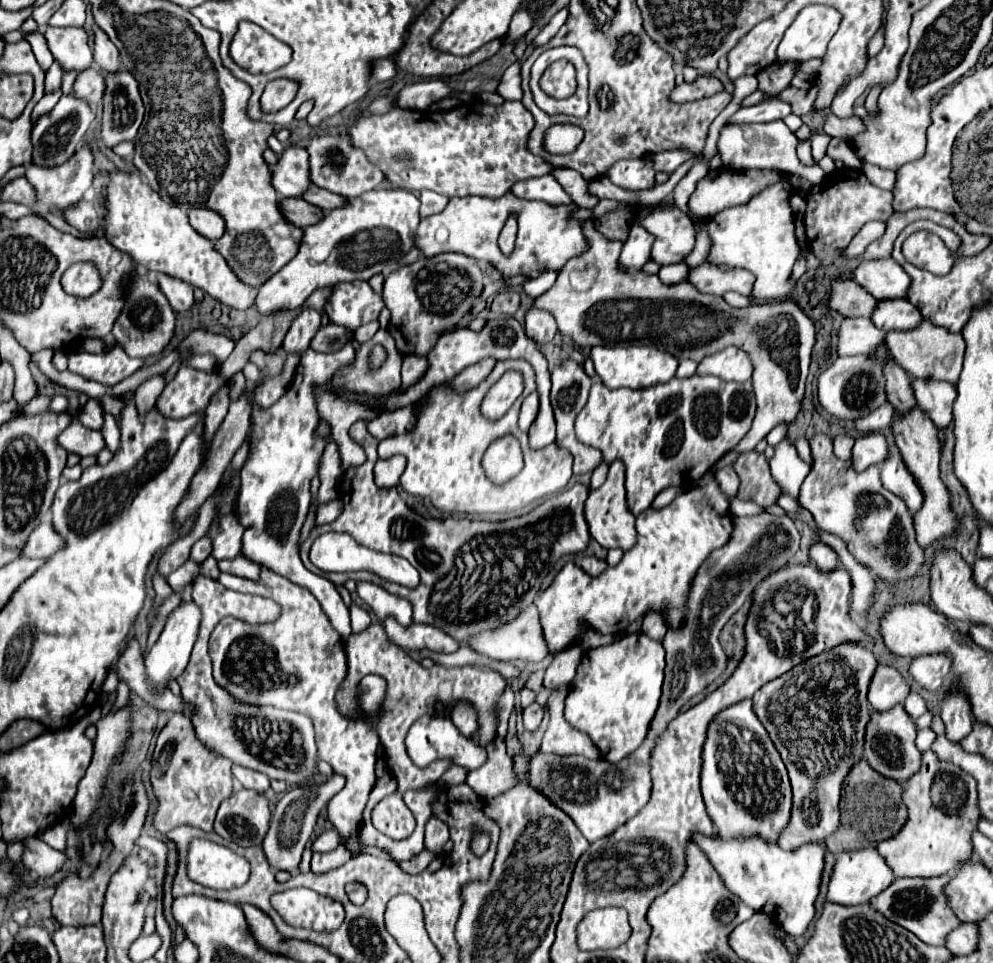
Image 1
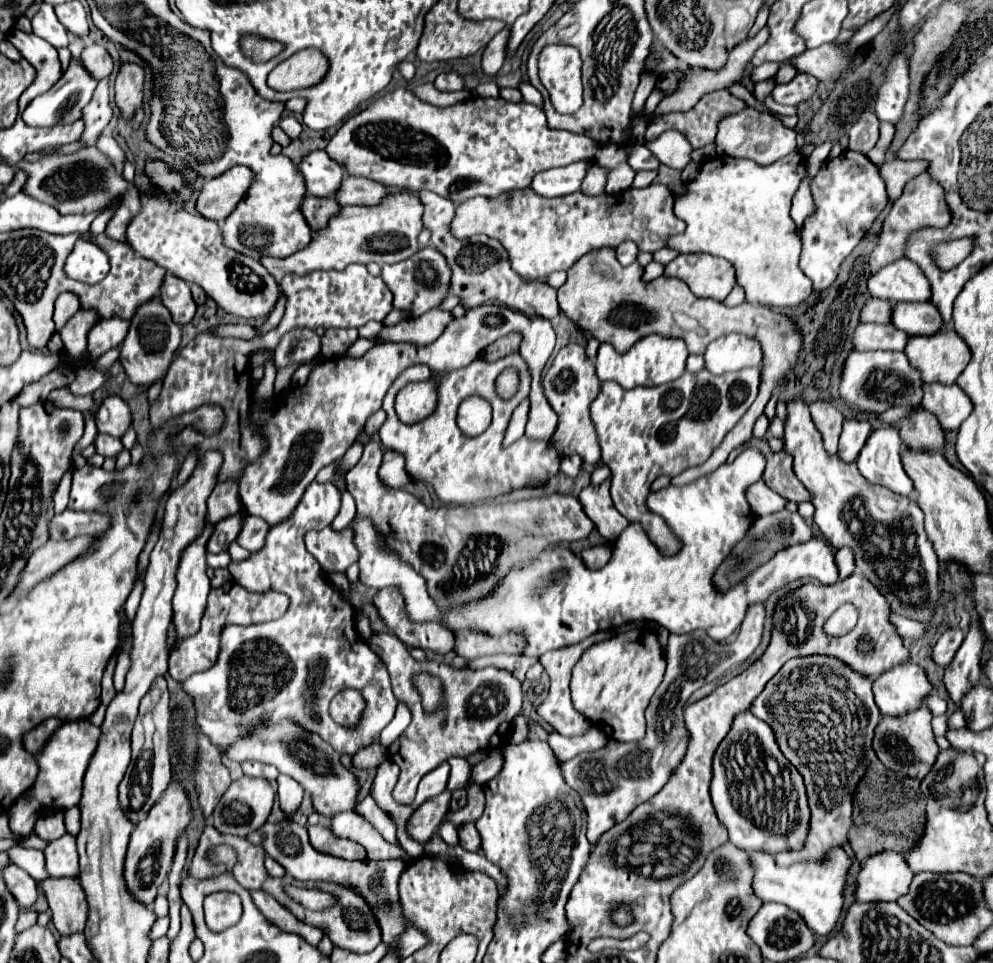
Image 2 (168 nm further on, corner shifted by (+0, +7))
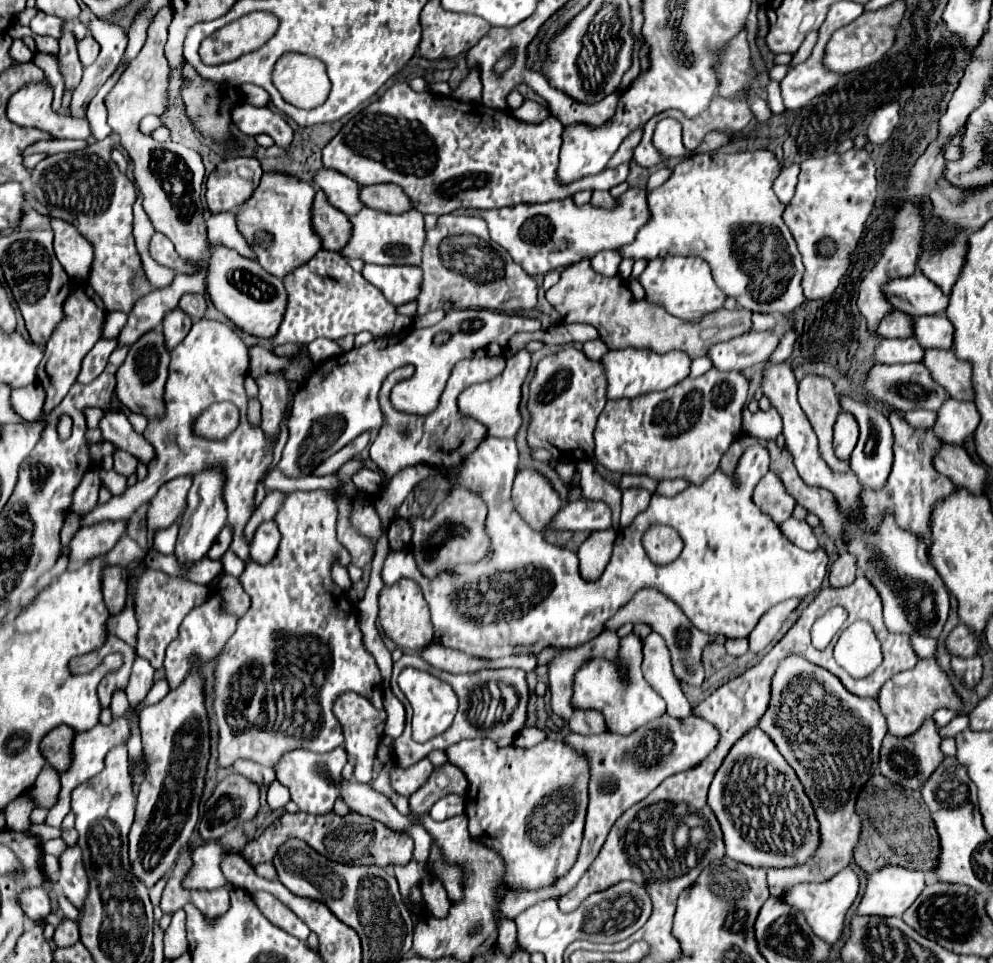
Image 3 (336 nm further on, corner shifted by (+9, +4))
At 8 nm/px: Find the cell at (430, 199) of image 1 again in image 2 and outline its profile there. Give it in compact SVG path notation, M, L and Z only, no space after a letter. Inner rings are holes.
M422 191L420 201L424 203L424 227L432 231L430 243L438 253L444 255L446 263L450 263L450 293L460 299L460 305L470 309L486 303L504 303L506 307L520 311L530 317L552 319L558 315L560 307L556 301L556 291L544 281L524 281L512 267L506 255L506 249L498 239L490 239L486 235L474 235L470 239L454 239L450 233L450 221L454 217L454 203L436 193Z

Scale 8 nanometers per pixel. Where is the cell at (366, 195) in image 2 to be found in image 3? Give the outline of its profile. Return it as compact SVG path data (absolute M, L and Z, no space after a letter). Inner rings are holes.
M373 184L373 186L361 186L359 200L373 210L389 212L389 214L401 214L405 210L411 210L409 198L405 198L403 190L393 184Z

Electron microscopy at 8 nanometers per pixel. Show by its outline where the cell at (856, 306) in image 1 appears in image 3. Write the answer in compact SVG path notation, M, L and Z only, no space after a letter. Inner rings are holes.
M893 310L885 318L881 318L881 322L877 324L877 334L883 338L909 338L913 336L913 332L909 330L909 322L911 316Z

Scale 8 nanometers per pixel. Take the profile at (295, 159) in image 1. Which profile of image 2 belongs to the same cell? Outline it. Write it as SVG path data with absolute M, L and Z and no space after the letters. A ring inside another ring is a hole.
M314 151L300 163L300 173L306 179L308 193L316 197L336 197L344 177L344 169L338 161L330 159L326 151Z

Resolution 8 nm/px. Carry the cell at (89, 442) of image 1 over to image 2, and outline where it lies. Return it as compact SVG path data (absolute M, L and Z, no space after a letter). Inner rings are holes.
M98 433L94 445L96 445L98 453L102 453L104 457L112 457L112 459L116 459L118 453L124 449L124 445L122 445L120 439L114 439L114 437L110 437L110 435L102 435L102 433Z

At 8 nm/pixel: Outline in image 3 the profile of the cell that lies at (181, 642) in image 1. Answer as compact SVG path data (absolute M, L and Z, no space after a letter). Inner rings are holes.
M205 470L205 474L193 478L193 486L187 496L187 508L181 516L181 530L175 548L175 556L179 564L191 566L203 560L225 524L227 524L227 510L225 504L221 502L221 474L217 474L217 470Z

